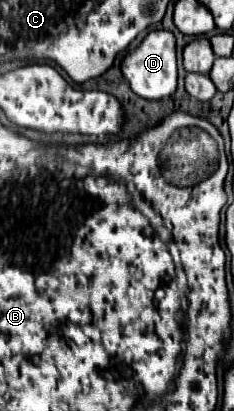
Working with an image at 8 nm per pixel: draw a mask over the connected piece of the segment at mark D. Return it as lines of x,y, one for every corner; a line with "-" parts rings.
151,30
149,38
139,48
127,52
121,62
121,72
129,82
131,90
145,100
161,100
177,88
177,58
175,58
175,36
169,30

